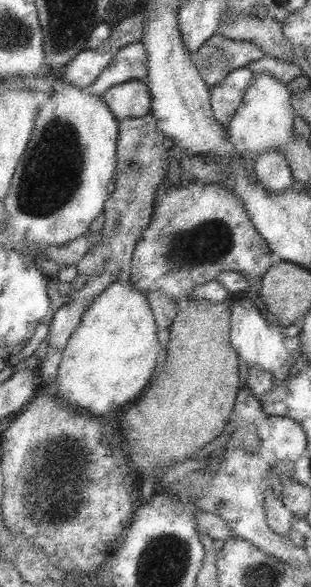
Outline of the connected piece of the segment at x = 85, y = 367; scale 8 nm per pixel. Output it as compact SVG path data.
M129 282L112 283L88 305L77 329L71 334L57 369L55 392L66 406L89 411L95 417L122 410L141 395L155 372L157 355L161 351L157 331L147 296Z

